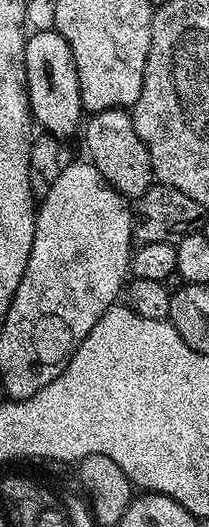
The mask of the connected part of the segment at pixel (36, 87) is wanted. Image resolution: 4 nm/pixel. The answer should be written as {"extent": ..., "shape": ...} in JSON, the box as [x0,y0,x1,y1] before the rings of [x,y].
{"extent":[24,30,82,140],"shape":[[[37,30],[27,35],[24,43],[24,67],[28,85],[28,106],[32,110],[32,120],[41,126],[45,135],[57,140],[65,140],[82,126],[80,85],[74,56],[70,44],[55,30]]]}

